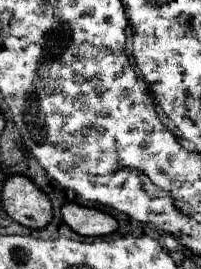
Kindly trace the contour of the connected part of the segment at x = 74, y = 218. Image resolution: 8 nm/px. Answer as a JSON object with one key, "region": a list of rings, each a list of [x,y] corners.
{"region":[[[74,202],[62,206],[62,218],[76,234],[82,236],[106,236],[118,228],[118,222],[110,214]]]}

